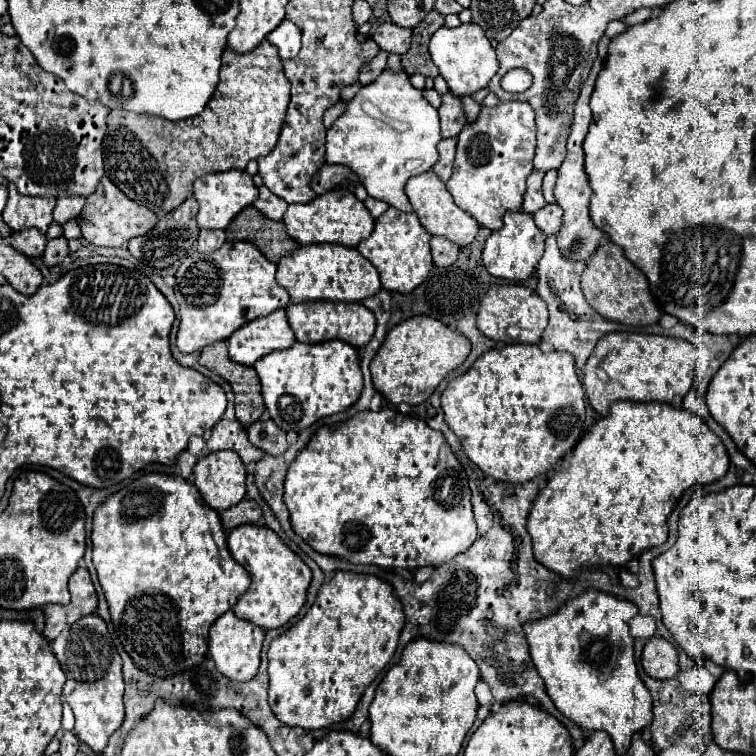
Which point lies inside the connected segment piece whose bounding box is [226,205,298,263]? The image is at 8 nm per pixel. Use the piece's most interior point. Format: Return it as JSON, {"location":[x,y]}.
{"location":[270,236]}

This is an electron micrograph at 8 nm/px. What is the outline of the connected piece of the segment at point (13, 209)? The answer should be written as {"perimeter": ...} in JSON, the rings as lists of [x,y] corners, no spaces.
{"perimeter":[[[8,183],[8,203],[2,211],[2,219],[12,231],[36,227],[38,231],[46,233],[48,225],[52,223],[54,205],[54,197],[24,197],[12,183]]]}

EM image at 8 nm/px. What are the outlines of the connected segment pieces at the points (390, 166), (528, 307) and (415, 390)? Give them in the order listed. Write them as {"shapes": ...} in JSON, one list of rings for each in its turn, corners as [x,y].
{"shapes":[[[[384,71],[374,83],[364,85],[358,95],[348,103],[346,113],[328,129],[326,135],[326,163],[348,165],[352,171],[364,181],[364,187],[370,197],[390,203],[400,211],[412,211],[412,205],[404,193],[404,185],[412,175],[420,175],[432,169],[438,161],[438,141],[440,135],[440,119],[438,111],[424,99],[422,91],[410,85],[406,73],[390,73]]],[[[518,283],[494,285],[478,309],[478,329],[498,343],[538,343],[548,325],[548,311],[534,289]]],[[[420,315],[390,329],[382,347],[378,349],[378,353],[370,363],[372,381],[374,387],[390,403],[418,405],[424,399],[428,399],[438,387],[438,383],[450,371],[462,365],[468,355],[470,355],[470,341],[462,333],[452,331],[440,319],[432,319],[430,315]]]]}

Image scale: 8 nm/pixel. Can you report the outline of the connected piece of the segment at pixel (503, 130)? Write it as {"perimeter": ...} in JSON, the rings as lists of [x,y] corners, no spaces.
{"perimeter":[[[508,101],[498,103],[488,109],[482,107],[480,115],[474,123],[466,123],[458,135],[458,149],[454,159],[454,173],[446,183],[454,201],[470,213],[482,227],[498,231],[502,227],[502,217],[506,211],[520,211],[522,195],[526,191],[526,177],[532,173],[532,159],[536,147],[536,115],[530,103],[524,101]]]}

